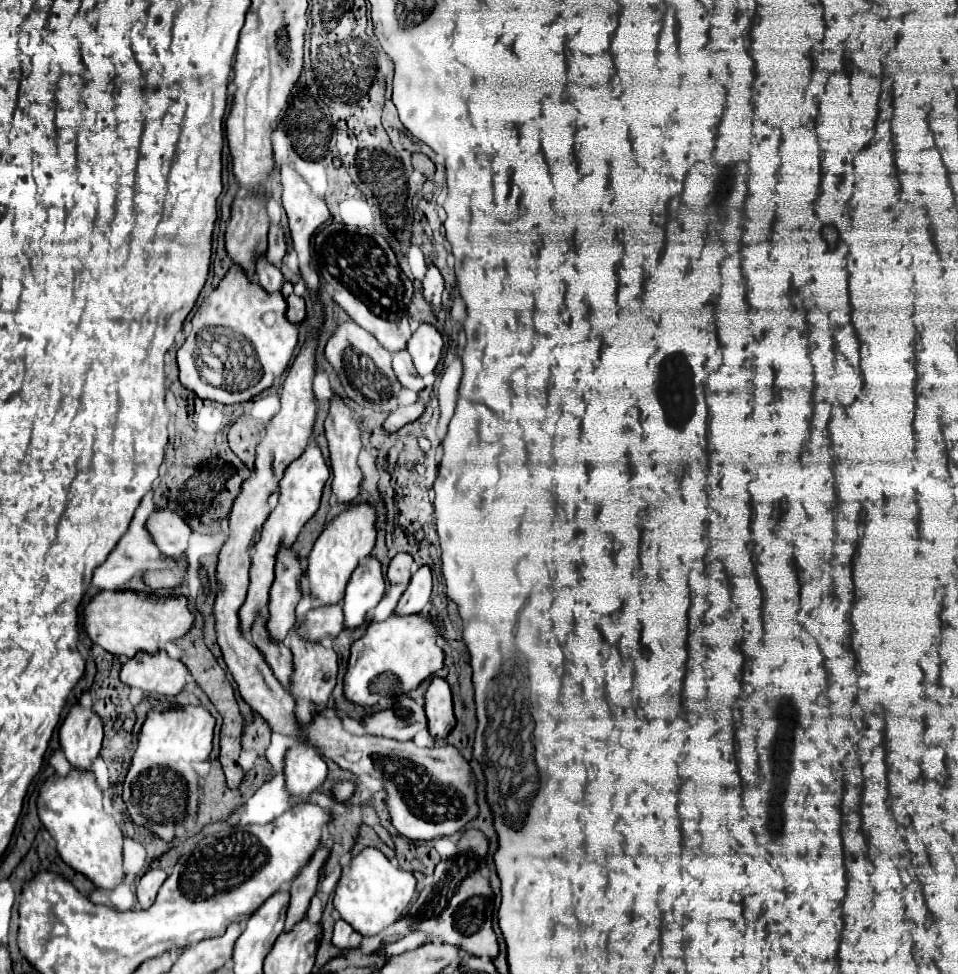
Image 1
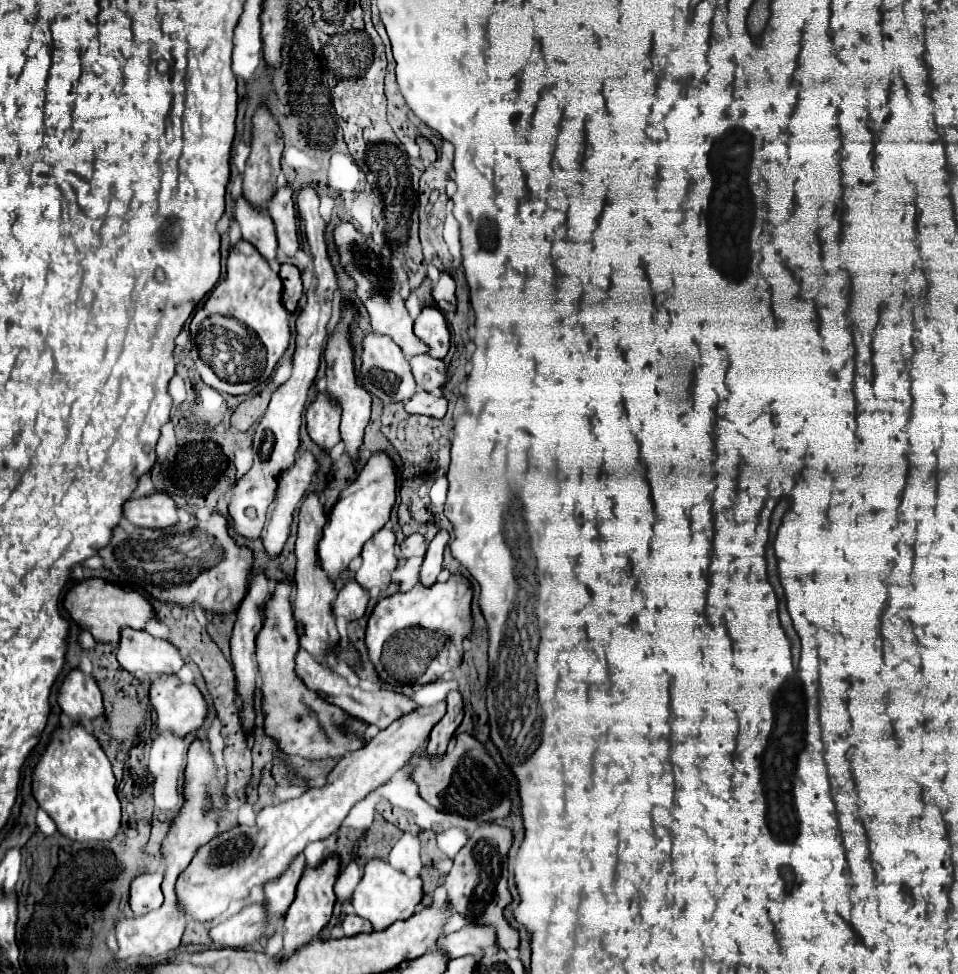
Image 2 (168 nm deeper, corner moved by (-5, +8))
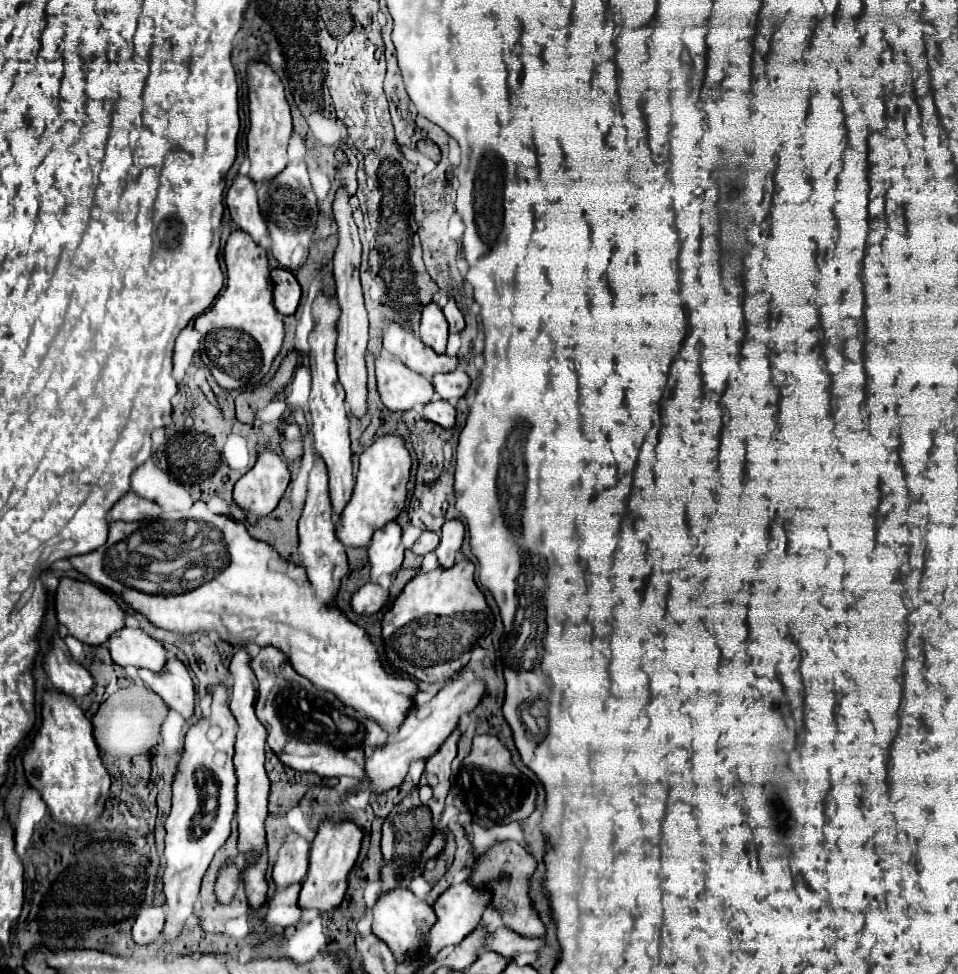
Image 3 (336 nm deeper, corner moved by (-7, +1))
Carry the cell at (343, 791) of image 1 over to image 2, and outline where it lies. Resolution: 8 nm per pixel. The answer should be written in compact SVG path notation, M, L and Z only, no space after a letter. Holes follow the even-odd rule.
M440 701L434 707L416 707L414 711L390 723L386 729L378 731L378 735L374 735L366 747L342 757L326 777L324 785L312 787L292 801L264 807L256 815L254 827L238 825L200 847L192 863L180 873L176 881L176 893L186 917L194 921L216 923L228 905L246 897L254 885L262 885L282 875L288 863L300 851L304 851L310 841L330 837L358 801L384 785L398 769L402 769L408 759L426 743L432 727L444 717L444 713L446 701Z

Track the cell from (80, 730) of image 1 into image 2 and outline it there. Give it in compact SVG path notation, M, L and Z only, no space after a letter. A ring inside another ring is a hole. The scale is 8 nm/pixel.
M72 669L58 689L58 705L64 713L70 715L74 723L88 723L90 719L104 713L102 693L92 675L86 675L80 669Z

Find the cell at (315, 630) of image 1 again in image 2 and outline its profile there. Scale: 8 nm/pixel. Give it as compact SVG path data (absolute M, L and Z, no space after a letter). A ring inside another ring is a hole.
M350 581L340 589L334 601L334 615L342 615L348 621L360 619L366 611L368 599L370 599L370 593L364 587L360 587L360 583Z

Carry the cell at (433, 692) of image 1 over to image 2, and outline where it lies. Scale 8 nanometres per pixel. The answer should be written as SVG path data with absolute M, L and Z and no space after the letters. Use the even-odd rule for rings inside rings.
M458 691L448 693L446 701L448 701L448 711L446 711L446 715L434 725L434 729L432 729L432 733L430 733L430 739L428 739L428 747L426 747L426 755L428 755L428 757L440 757L440 755L444 755L448 741L452 739L454 731L458 729L458 725L462 723L462 717L464 717L462 697L460 697Z

